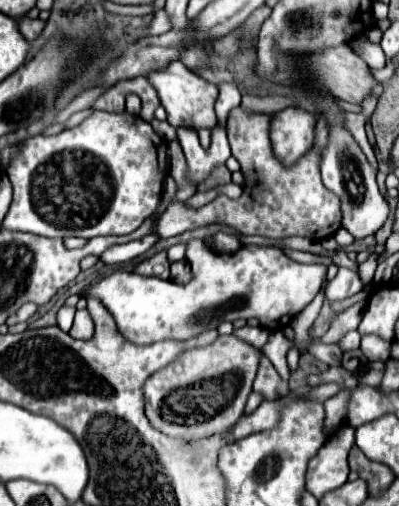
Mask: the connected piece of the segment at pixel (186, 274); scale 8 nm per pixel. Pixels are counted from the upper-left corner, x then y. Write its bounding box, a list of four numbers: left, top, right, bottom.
[172,261,192,283]

